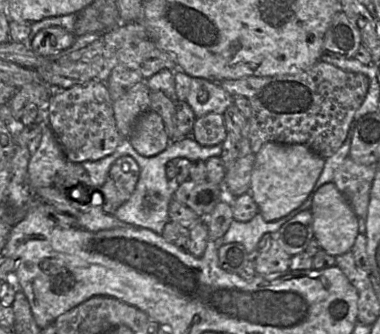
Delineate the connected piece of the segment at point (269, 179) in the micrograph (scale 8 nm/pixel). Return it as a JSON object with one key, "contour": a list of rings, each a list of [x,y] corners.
{"contour":[[[267,142],[256,155],[249,193],[264,220],[278,220],[298,208],[312,192],[325,159],[302,144]]]}

